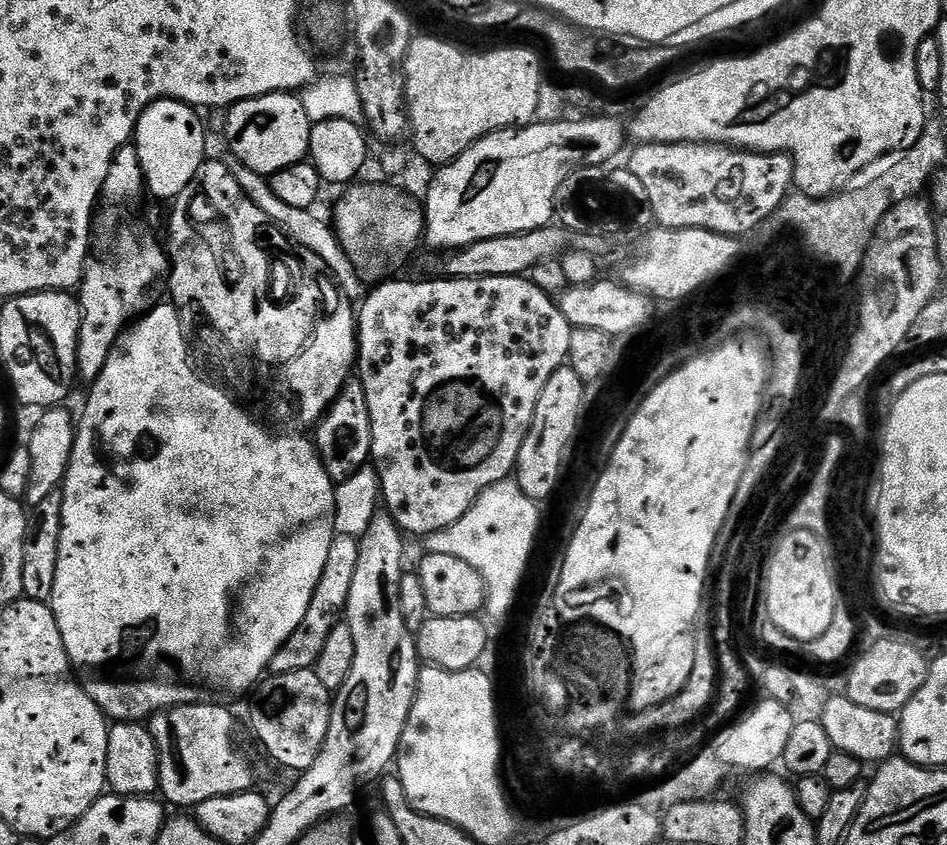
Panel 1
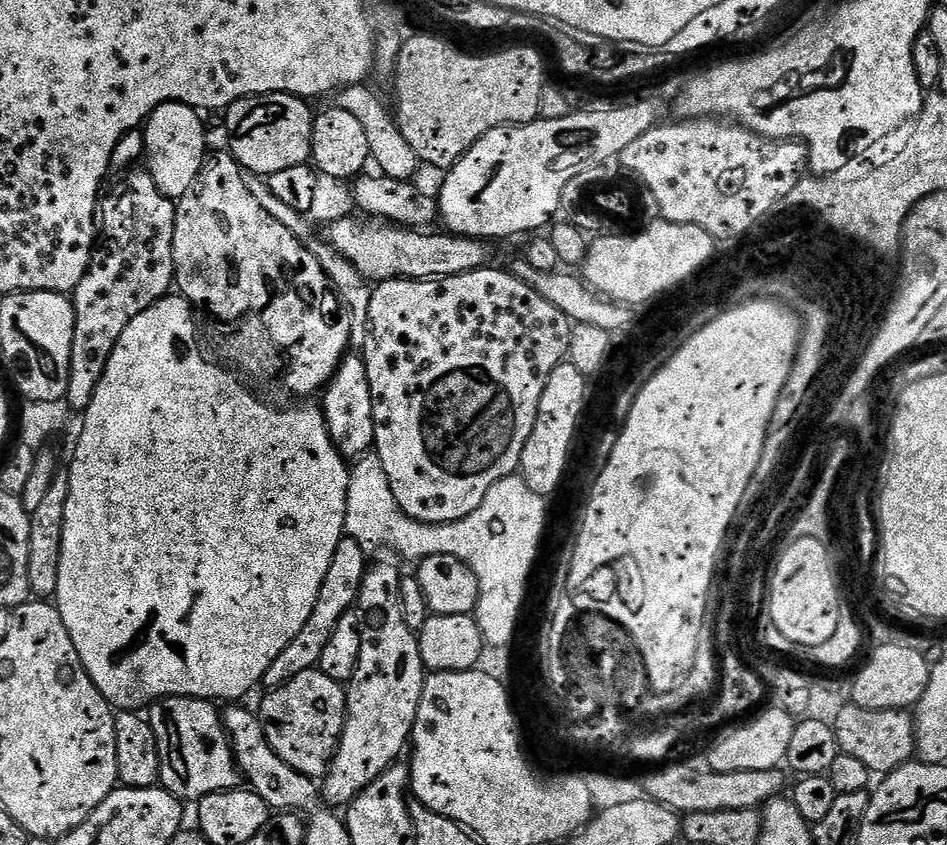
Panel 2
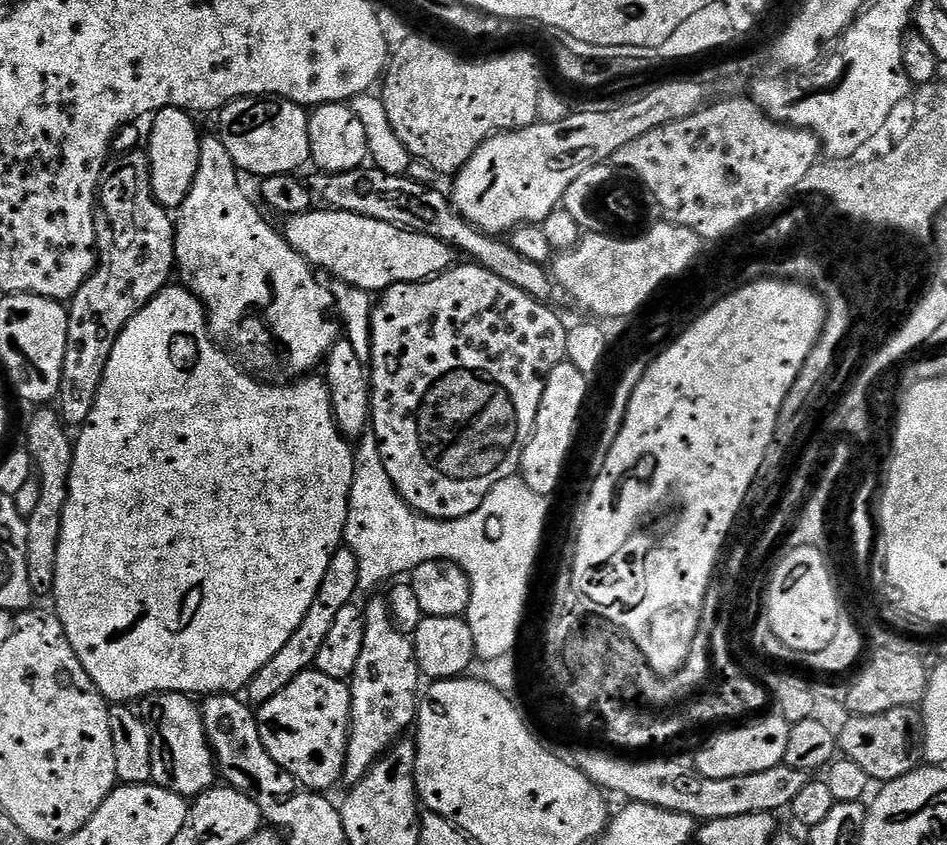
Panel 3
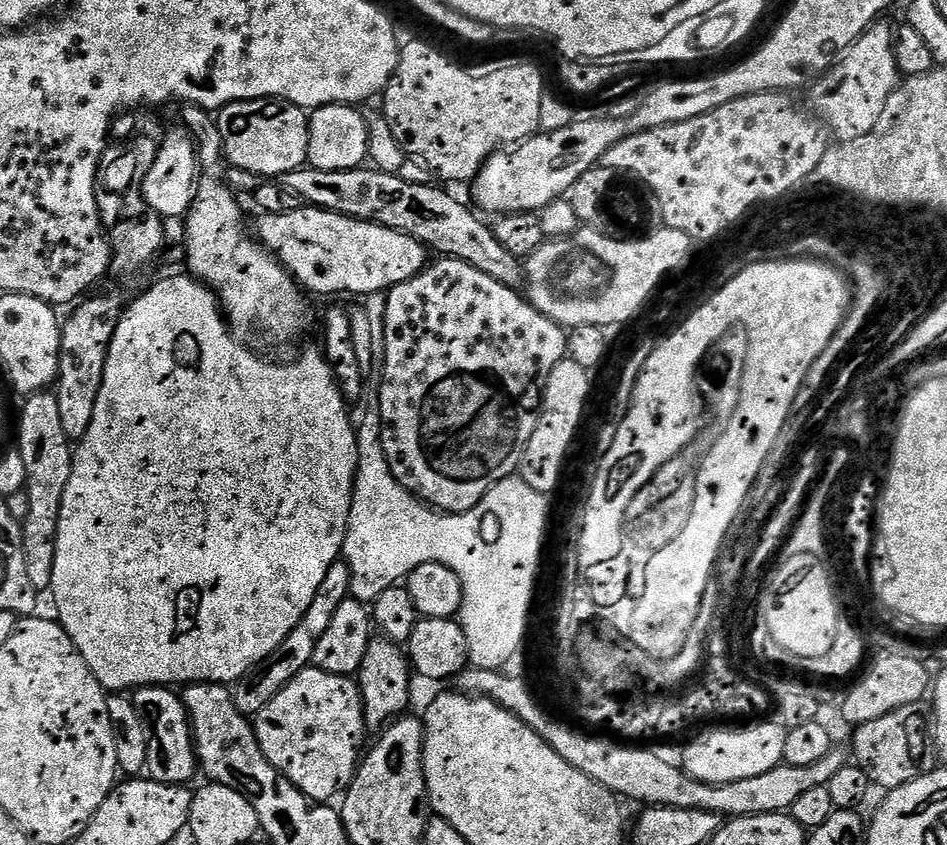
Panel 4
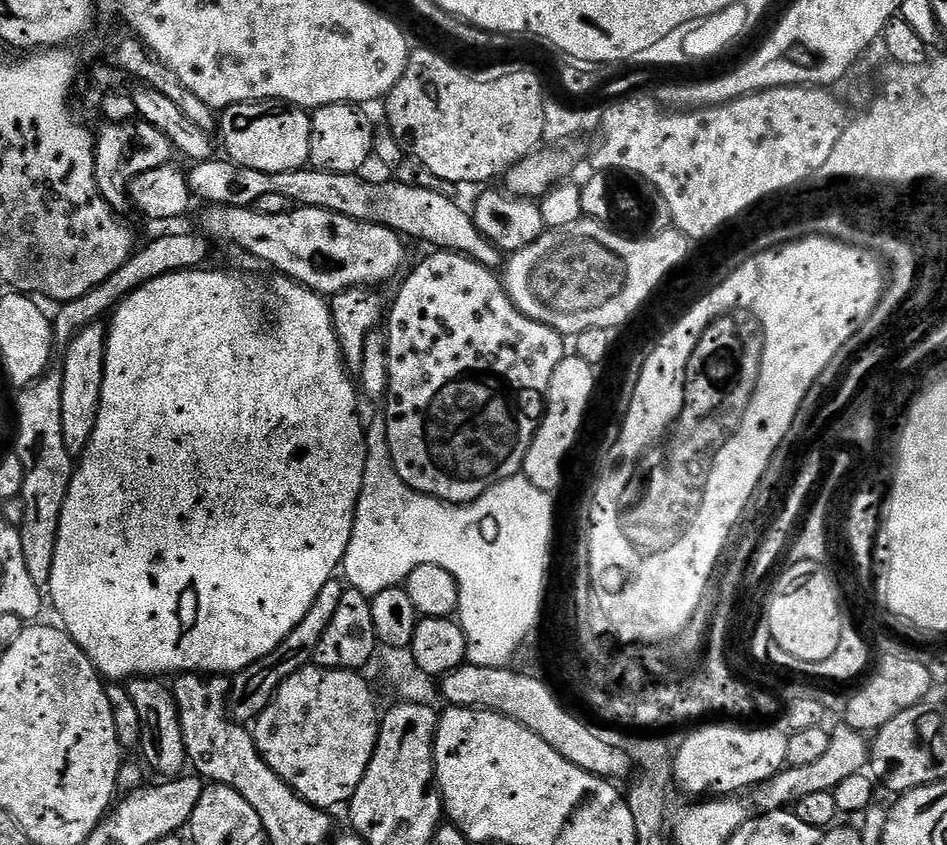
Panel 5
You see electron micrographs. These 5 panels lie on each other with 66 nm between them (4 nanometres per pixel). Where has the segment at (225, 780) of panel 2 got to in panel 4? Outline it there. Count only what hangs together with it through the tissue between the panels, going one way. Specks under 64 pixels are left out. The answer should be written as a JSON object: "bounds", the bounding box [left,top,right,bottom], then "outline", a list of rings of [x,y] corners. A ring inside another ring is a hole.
{"bounds":[131,686,198,785],"outline":[[[153,686],[150,688],[135,689],[131,697],[133,706],[140,712],[147,725],[148,737],[148,764],[147,775],[151,779],[163,784],[191,785],[192,779],[198,776],[198,761],[196,746],[192,739],[192,721],[188,711],[184,708],[184,701],[176,696],[171,687]]]}

